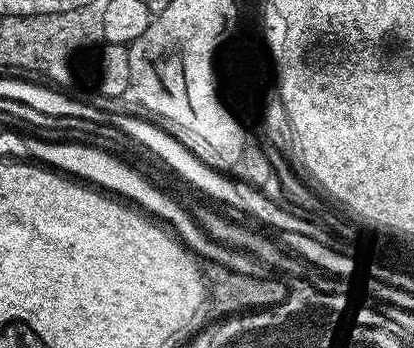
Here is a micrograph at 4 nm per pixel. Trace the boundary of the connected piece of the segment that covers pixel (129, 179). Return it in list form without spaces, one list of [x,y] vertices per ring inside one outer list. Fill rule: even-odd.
[[[37,142],[31,143],[27,150],[29,159],[58,170],[64,170],[67,175],[84,177],[87,183],[93,183],[101,191],[111,192],[113,195],[135,204],[141,211],[147,212],[161,223],[169,224],[168,222],[177,223],[179,221],[180,217],[172,203],[161,198],[162,194],[158,190],[149,189],[149,179],[143,177],[140,170],[132,170],[128,166],[116,166],[116,162],[112,162],[112,158],[104,158],[104,154],[92,154],[92,150],[64,150],[64,146],[60,146],[60,150],[52,150],[52,146],[44,146]]]

